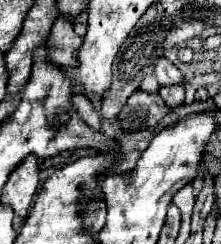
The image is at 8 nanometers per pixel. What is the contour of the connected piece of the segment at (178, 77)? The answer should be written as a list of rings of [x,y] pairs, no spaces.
[[[161,57],[155,65],[155,77],[159,81],[161,87],[171,87],[171,85],[185,85],[185,77],[179,73],[179,69],[167,61],[165,57]]]

